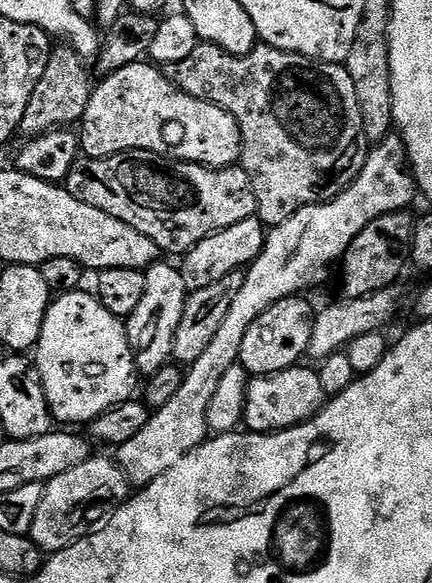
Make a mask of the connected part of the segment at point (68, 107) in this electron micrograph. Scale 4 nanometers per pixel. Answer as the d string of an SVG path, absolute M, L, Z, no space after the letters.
M58 44L53 47L47 68L34 88L29 107L22 118L19 131L25 133L25 137L36 137L53 129L68 128L79 123L94 89L85 66L85 61L71 45Z

